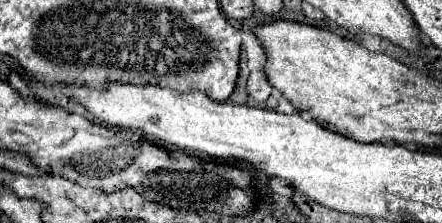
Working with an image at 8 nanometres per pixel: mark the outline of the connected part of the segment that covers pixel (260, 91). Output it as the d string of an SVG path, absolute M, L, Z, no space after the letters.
M261 69L249 75L249 79L247 79L247 95L253 101L257 101L259 105L263 105L267 101L267 97L271 95L271 85L267 83L267 79L265 79Z

